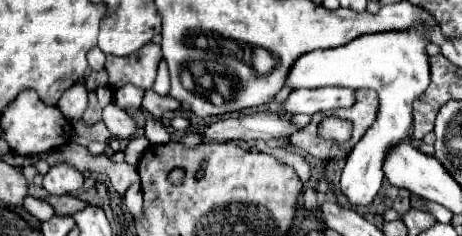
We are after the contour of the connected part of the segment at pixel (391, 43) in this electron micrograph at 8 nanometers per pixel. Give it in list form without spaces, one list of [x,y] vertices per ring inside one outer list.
[[[418,20],[408,30],[362,34],[338,48],[306,52],[296,58],[288,70],[284,86],[292,90],[346,86],[354,90],[372,88],[378,94],[378,116],[348,154],[340,178],[340,192],[348,196],[352,204],[370,204],[374,200],[384,178],[384,160],[388,152],[410,134],[412,104],[426,90],[426,86],[430,86],[430,56],[426,52],[428,44],[430,28],[424,20]]]

